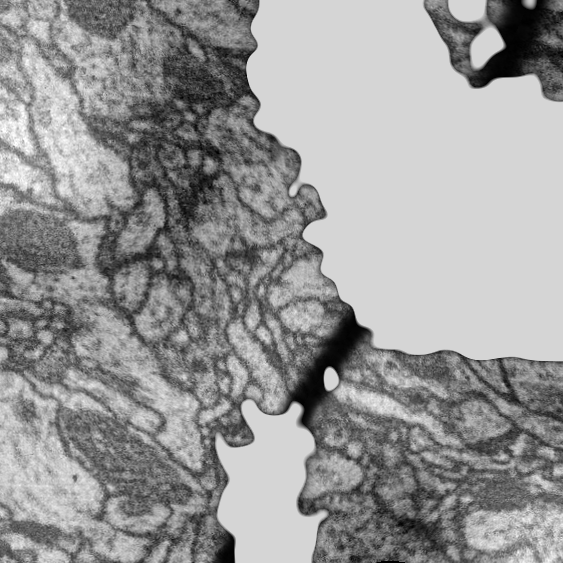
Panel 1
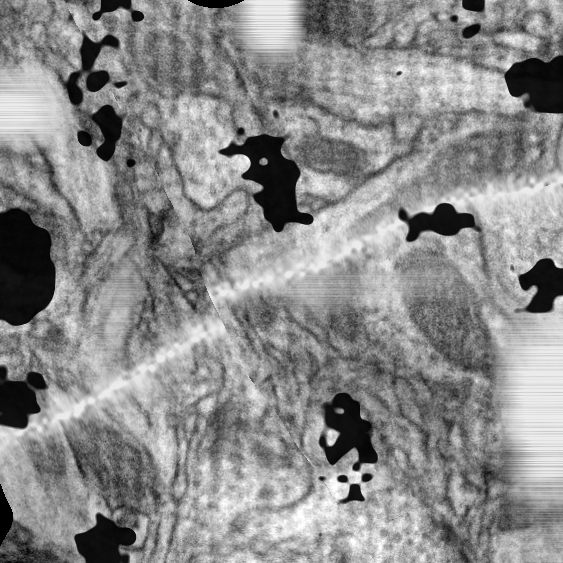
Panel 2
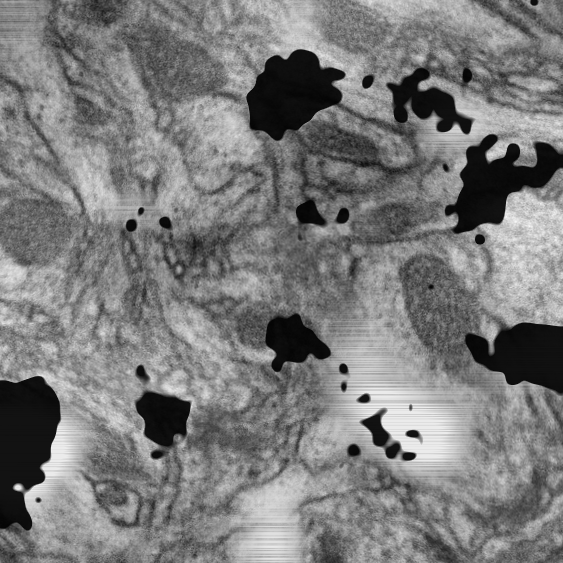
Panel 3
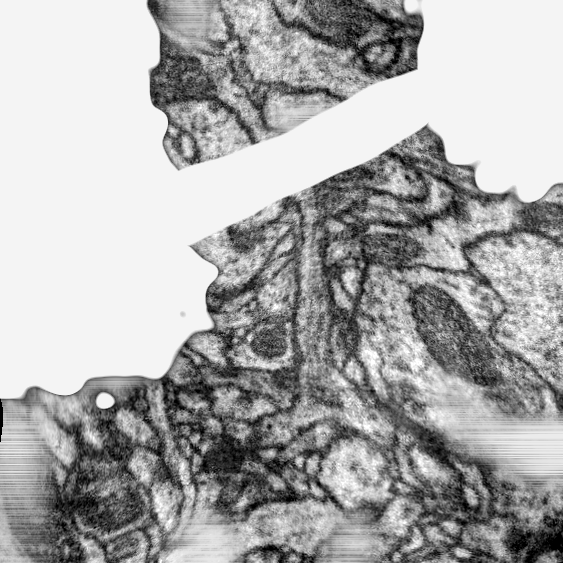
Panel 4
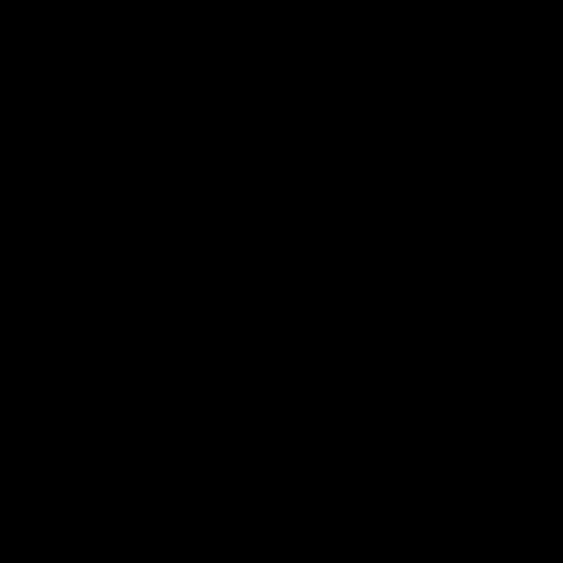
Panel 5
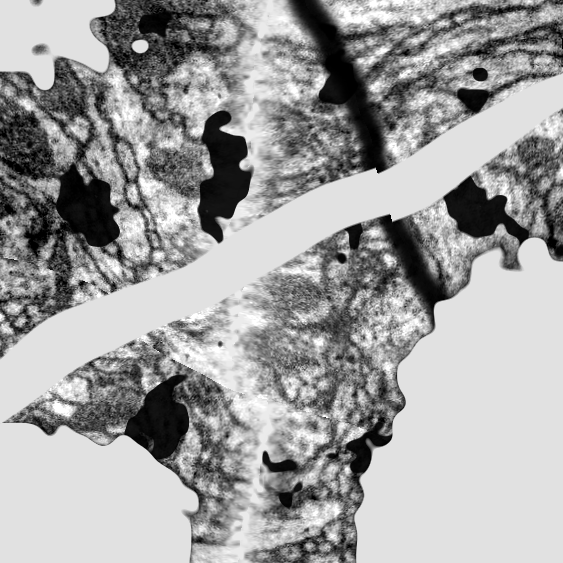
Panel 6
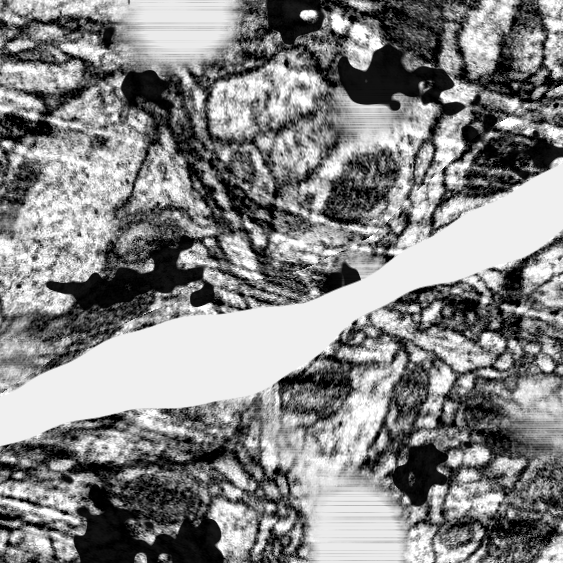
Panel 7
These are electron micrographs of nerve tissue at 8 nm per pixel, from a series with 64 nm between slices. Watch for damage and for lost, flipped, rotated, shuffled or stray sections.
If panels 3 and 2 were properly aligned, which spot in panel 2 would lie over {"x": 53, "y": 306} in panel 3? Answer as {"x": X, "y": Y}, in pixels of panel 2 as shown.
{"x": 57, "y": 313}

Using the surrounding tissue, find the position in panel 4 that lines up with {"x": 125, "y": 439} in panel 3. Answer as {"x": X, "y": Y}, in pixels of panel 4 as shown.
{"x": 145, "y": 475}

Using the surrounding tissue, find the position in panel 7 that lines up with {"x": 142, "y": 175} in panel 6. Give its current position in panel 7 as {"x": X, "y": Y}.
{"x": 405, "y": 184}

